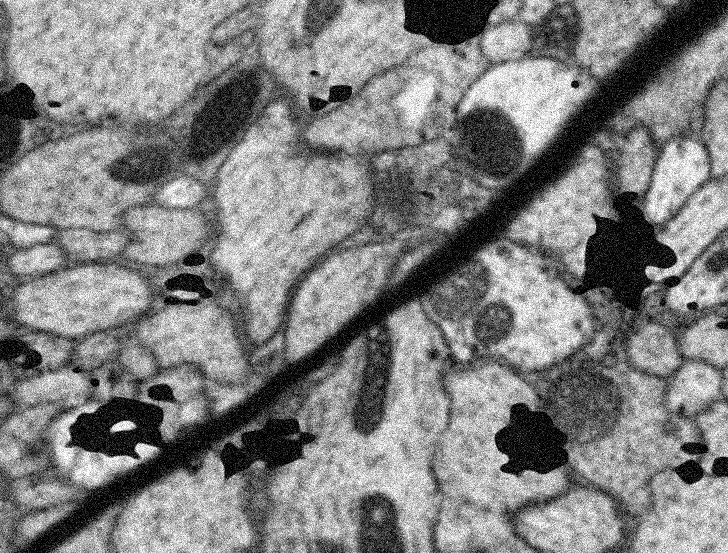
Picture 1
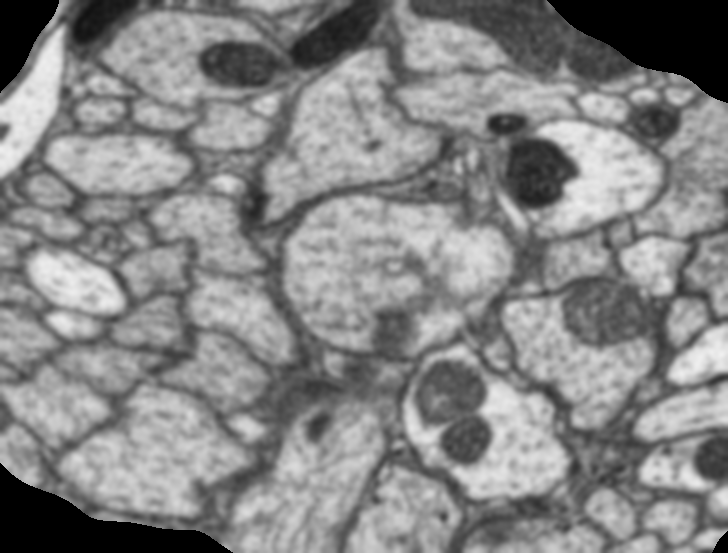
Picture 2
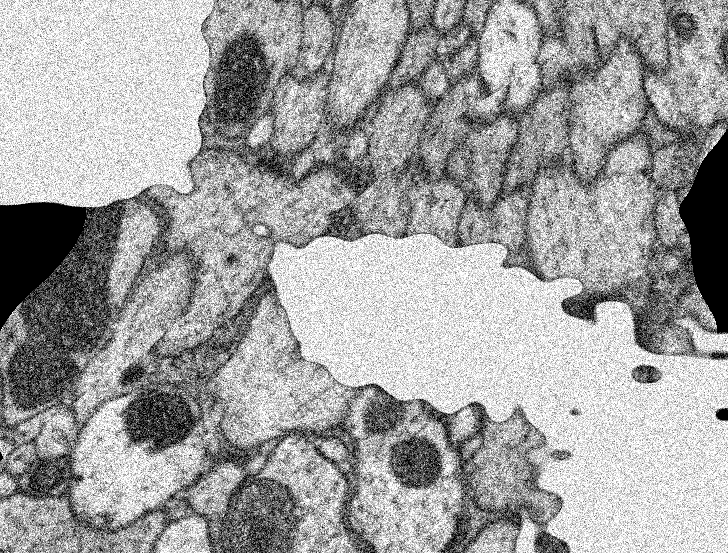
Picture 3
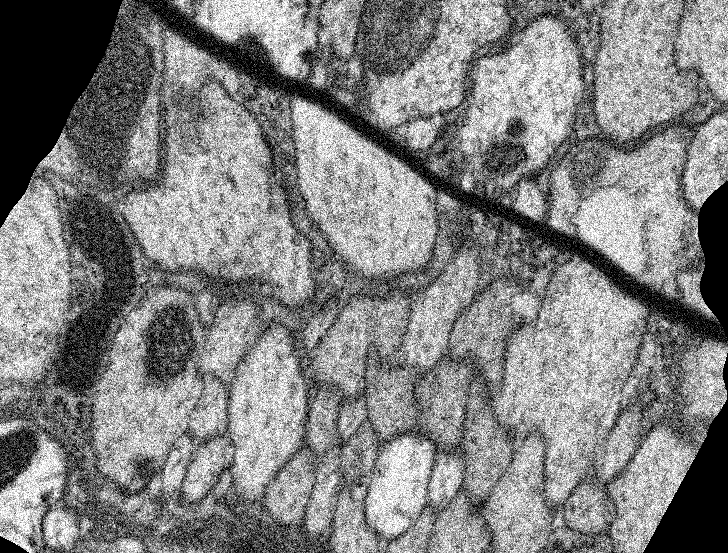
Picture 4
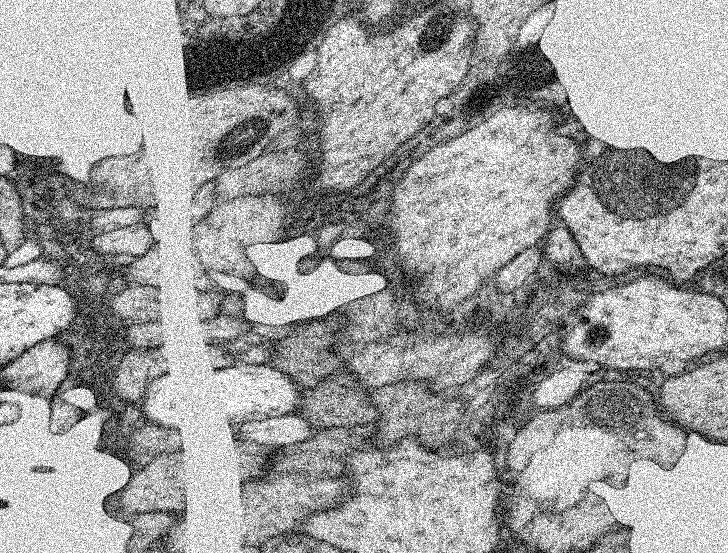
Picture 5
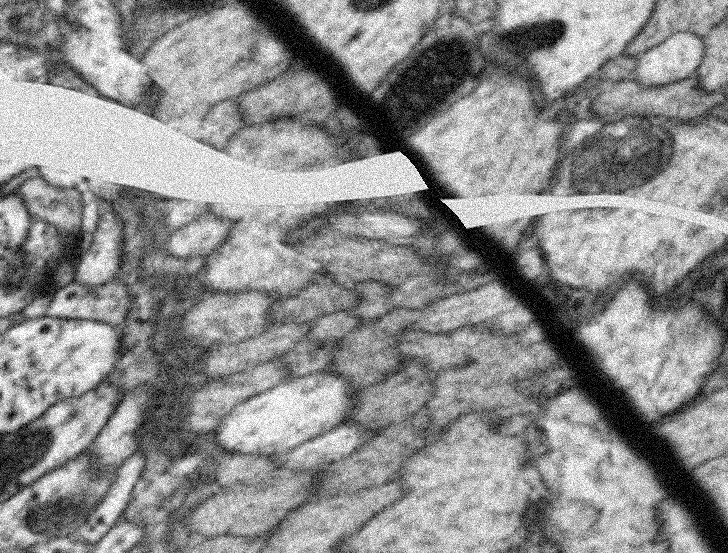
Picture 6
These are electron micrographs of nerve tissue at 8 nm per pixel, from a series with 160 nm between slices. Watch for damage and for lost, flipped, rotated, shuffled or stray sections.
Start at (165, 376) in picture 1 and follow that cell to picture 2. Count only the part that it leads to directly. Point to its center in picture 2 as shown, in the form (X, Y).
(148, 272)

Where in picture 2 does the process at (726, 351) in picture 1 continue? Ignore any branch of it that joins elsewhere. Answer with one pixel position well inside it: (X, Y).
(676, 521)

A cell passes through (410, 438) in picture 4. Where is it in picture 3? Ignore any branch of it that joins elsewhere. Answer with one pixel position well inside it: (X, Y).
(507, 50)

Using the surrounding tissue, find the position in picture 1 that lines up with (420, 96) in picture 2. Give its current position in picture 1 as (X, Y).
(356, 113)

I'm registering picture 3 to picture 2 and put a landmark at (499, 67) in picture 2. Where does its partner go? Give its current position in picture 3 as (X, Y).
(125, 309)

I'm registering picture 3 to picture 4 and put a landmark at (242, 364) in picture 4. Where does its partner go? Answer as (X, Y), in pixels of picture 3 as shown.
(307, 125)

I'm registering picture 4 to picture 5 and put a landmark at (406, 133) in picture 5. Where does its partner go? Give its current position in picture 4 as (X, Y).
(268, 168)

